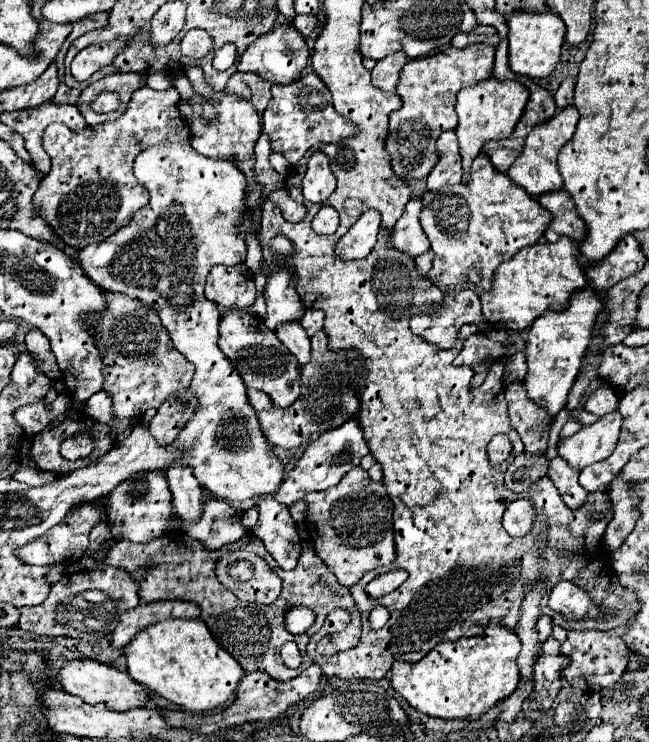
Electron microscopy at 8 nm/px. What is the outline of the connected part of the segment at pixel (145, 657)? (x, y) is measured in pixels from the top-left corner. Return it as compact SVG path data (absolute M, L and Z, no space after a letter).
M168 618L142 628L130 644L124 646L128 674L134 682L182 706L188 712L220 708L236 692L244 670L212 638L206 624L196 618Z

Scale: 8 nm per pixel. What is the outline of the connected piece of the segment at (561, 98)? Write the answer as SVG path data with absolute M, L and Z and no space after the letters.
M572 76L566 78L566 80L560 84L560 88L558 88L558 92L556 92L554 98L556 98L556 104L558 104L560 110L572 104L572 98L574 98L574 78L572 78Z

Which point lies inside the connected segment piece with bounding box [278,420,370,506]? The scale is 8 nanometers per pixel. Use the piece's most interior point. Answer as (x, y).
(324, 462)

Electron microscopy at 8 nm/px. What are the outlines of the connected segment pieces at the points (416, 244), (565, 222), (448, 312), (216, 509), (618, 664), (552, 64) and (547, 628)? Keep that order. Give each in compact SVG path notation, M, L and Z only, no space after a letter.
M412 198L406 204L406 210L404 210L402 218L398 220L398 224L394 226L392 238L390 238L390 244L396 250L400 250L412 258L428 250L428 238L420 226L420 212L422 212L420 198Z
M566 190L544 194L544 196L538 198L538 202L548 212L552 212L552 216L554 216L552 222L550 222L550 226L548 226L548 230L546 230L546 234L544 234L544 238L548 242L556 242L562 236L568 236L568 238L572 238L576 242L584 240L584 236L586 236L586 224L578 216L574 200L572 200L572 196Z
M472 290L458 292L456 296L444 294L444 302L436 306L434 316L412 316L410 328L416 336L430 340L441 349L449 349L457 342L458 331L463 324L476 324L480 330L486 330L488 324L480 312L478 294Z
M218 498L206 500L202 518L192 524L184 522L182 530L192 534L194 540L202 540L202 544L212 550L238 542L248 532L242 526L242 512Z
M630 622L626 626L598 632L598 630L584 630L584 632L568 632L568 640L562 644L562 654L570 658L570 664L564 668L564 678L582 692L598 692L602 688L614 686L620 676L626 670L626 658L628 658L628 646L624 644L622 636L628 630Z
M514 12L508 18L508 40L510 40L510 68L514 74L528 78L544 78L550 76L560 62L560 50L564 44L566 26L562 18L554 12L530 14L530 12Z
M542 616L538 622L536 622L536 632L540 636L540 644L544 644L544 638L548 640L548 636L552 634L552 620L548 616Z

